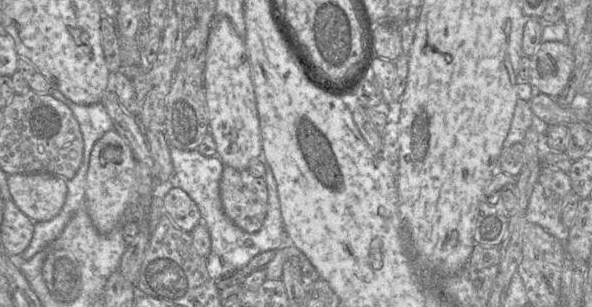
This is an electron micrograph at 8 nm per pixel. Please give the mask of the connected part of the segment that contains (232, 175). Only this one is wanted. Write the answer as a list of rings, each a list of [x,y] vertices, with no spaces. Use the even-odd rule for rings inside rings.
[[[224,165],[219,188],[226,216],[247,233],[259,231],[267,212],[265,179]]]

